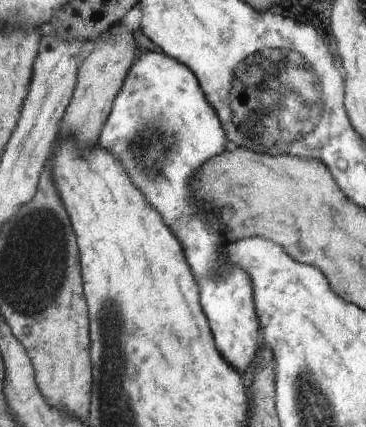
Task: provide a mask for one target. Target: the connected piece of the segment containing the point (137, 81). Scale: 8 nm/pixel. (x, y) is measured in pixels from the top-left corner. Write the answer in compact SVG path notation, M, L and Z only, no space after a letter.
M150 47L143 53L130 68L126 76L126 82L119 89L115 97L109 116L103 125L99 135L100 146L111 151L120 161L123 168L129 173L131 180L146 196L159 212L163 212L163 220L175 228L175 236L183 240L186 260L189 262L193 275L197 278L198 288L201 293L202 308L210 319L215 340L219 344L219 352L227 356L227 360L239 369L239 372L248 370L253 358L257 358L259 344L259 320L255 314L255 300L253 282L249 274L243 269L237 269L226 260L227 244L223 244L221 238L221 226L219 220L213 214L201 212L187 190L191 176L197 168L201 168L203 162L217 156L225 150L227 138L219 124L217 112L210 101L207 100L199 84L198 77L191 72L187 65L170 57L161 50L155 51Z

